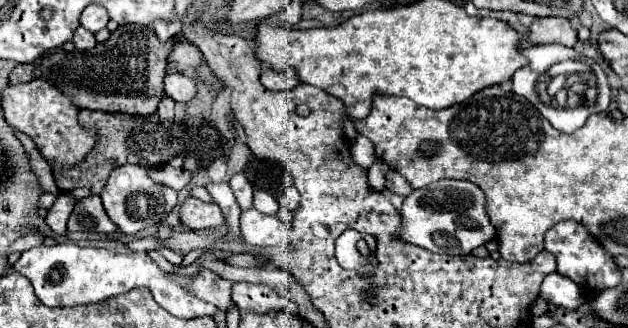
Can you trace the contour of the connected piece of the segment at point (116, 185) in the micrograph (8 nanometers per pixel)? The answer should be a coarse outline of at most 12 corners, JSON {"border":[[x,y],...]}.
{"border":[[146,167],[110,173],[100,197],[128,235],[164,215],[162,189]]}

